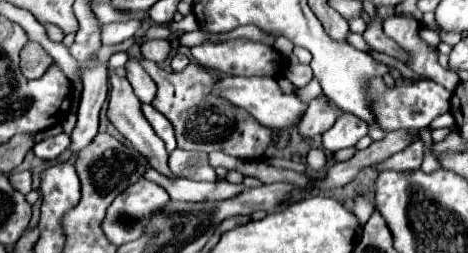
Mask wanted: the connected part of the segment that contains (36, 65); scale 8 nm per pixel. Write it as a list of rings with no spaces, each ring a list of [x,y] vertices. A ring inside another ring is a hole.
[[[29,41],[21,51],[21,71],[27,79],[41,77],[53,65],[51,55],[37,41]]]

